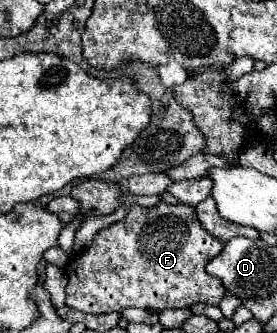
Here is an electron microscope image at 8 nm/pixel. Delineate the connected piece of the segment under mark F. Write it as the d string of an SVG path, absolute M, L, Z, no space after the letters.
M159 203L155 207L131 207L127 217L113 223L111 227L99 231L93 239L93 243L83 249L81 253L75 253L69 263L65 265L67 275L67 299L65 305L73 307L81 313L109 313L119 311L125 307L139 307L139 309L151 309L151 311L165 311L165 309L183 309L191 307L193 303L209 303L219 305L219 301L225 297L223 285L207 275L205 265L223 249L223 243L215 237L211 237L201 223L195 217L195 211L191 207L183 205L167 205Z

